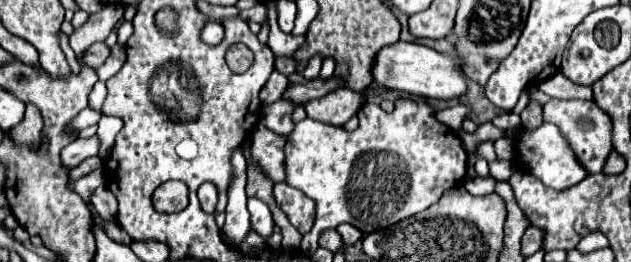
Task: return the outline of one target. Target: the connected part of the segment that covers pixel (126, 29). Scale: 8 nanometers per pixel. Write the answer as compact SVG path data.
M123 21L117 31L118 44L125 46L130 36L133 34L134 28L132 21Z

